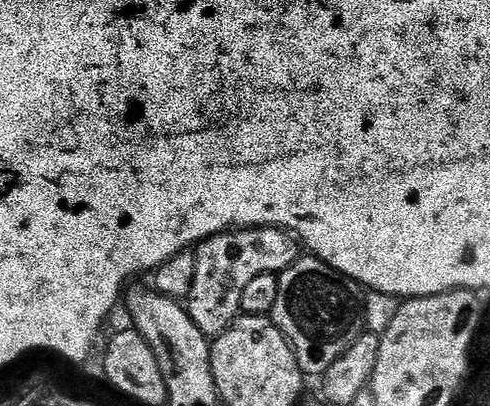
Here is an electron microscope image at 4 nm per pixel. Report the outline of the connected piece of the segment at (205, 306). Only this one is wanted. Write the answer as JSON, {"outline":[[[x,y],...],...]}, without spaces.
{"outline":[[[262,227],[217,234],[196,247],[195,253],[195,280],[191,284],[187,309],[195,328],[212,340],[237,321],[241,314],[243,288],[247,288],[255,276],[280,275],[281,271],[297,261],[299,246],[288,233]]]}

